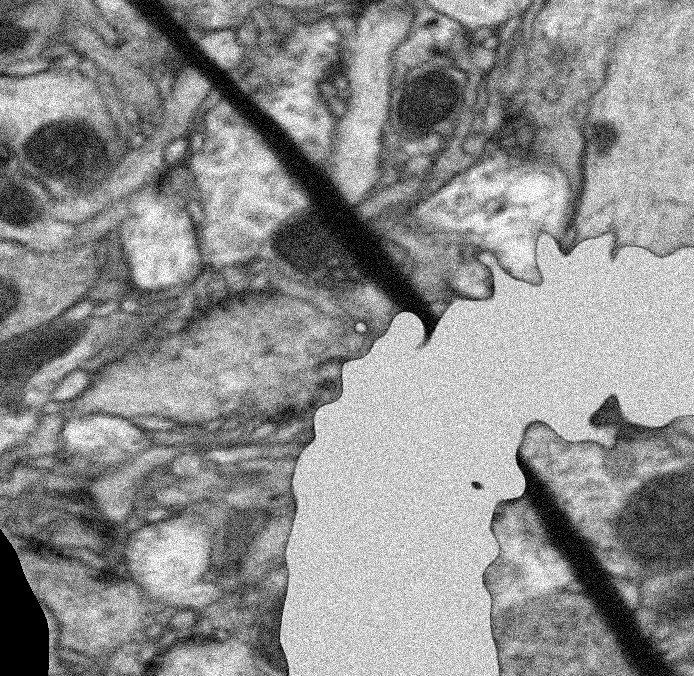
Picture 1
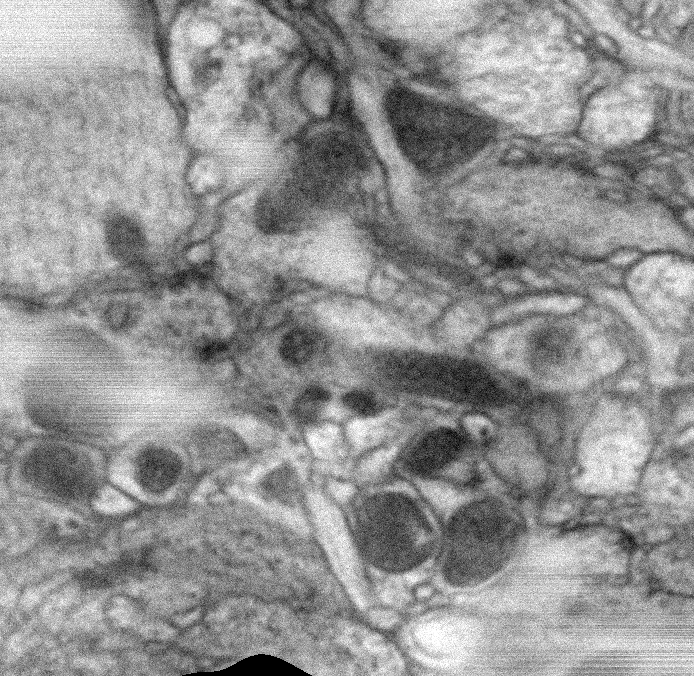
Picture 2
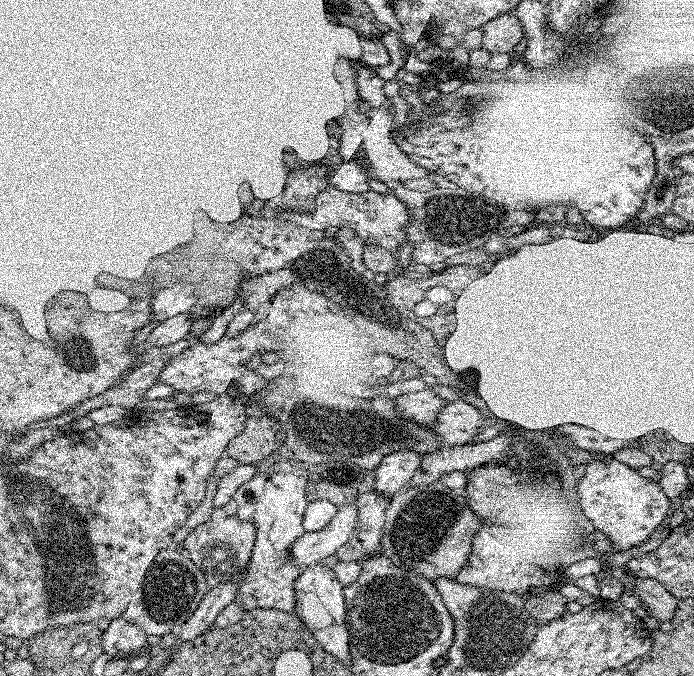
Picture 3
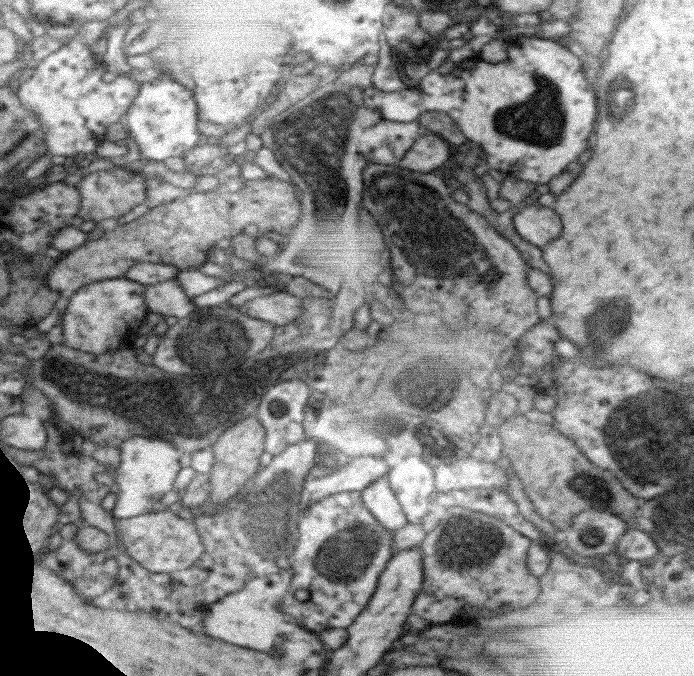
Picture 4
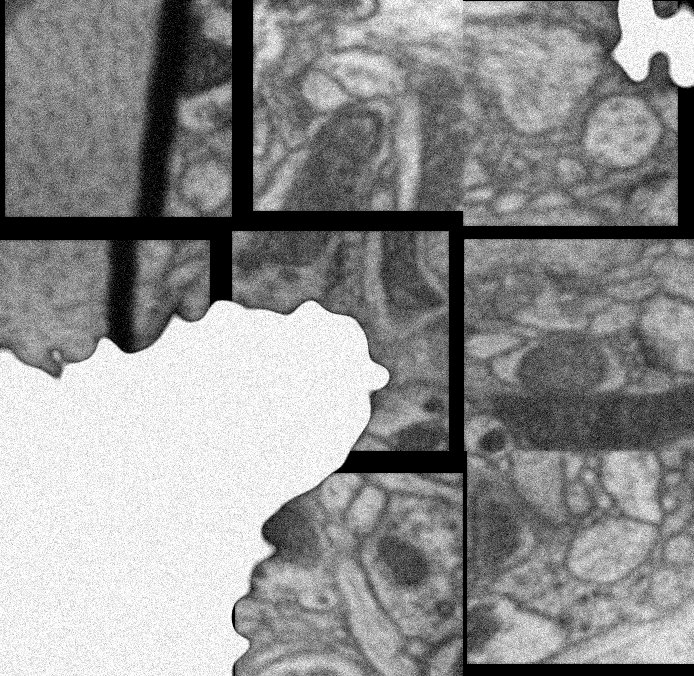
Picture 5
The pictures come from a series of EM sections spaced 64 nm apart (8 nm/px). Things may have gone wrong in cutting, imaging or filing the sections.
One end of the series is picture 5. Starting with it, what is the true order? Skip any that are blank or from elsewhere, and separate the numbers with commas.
5, 4, 2, 1, 3

